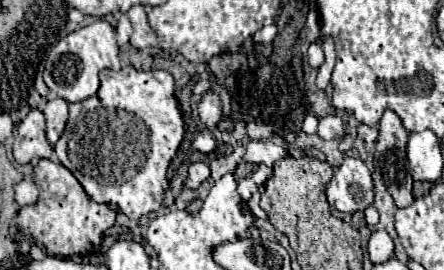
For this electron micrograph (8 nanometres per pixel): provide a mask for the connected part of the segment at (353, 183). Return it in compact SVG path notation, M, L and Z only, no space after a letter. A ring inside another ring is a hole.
M344 158L334 170L326 196L330 206L340 212L366 210L374 202L374 184L366 164L360 158Z

